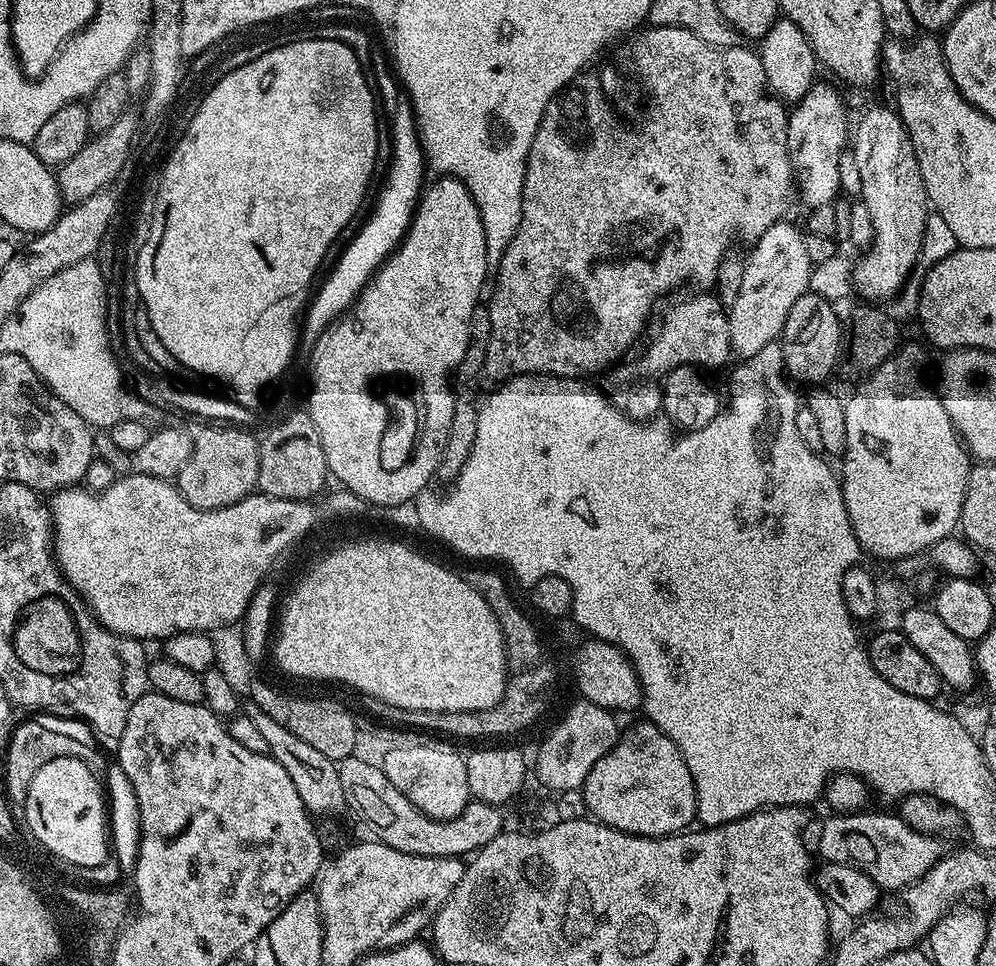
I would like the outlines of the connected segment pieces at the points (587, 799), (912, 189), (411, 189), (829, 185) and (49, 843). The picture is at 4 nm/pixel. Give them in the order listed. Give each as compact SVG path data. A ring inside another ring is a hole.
M650 722L644 724L636 724L629 732L621 731L618 741L607 754L594 764L594 769L590 770L587 775L584 787L580 790L580 794L584 796L584 802L591 811L591 817L597 819L601 824L610 825L611 828L620 832L628 832L632 836L675 836L678 832L683 832L689 827L688 823L696 820L696 787L694 786L694 778L690 778L690 766L686 766L686 758L682 758L682 750L678 750L678 746L674 746L674 742L670 742L670 738L666 738L666 734L662 734L662 730L658 730L658 726L654 726Z
M891 107L872 108L861 118L860 125L857 128L855 125L854 128L850 152L851 155L852 152L856 155L856 176L860 179L859 199L866 206L866 210L870 210L870 222L874 226L872 244L861 255L864 257L855 261L852 269L852 287L855 295L860 295L865 301L884 302L895 297L896 293L909 283L911 276L908 275L920 260L920 247L924 245L924 227L930 214L928 195L922 182L920 163L916 160L916 147L910 142L899 114Z
M401 98L394 106L392 154L394 158L390 164L384 188L380 192L378 204L339 258L330 278L326 279L321 286L318 296L316 298L314 296L307 307L309 341L314 342L333 320L343 315L352 306L375 271L396 250L415 215L415 208L424 186L422 178L424 172L426 173L426 161L415 123L414 110L411 103L404 98Z
M813 83L812 89L801 98L788 114L788 156L792 160L794 180L798 185L798 200L811 210L831 204L840 192L840 159L846 156L846 145L850 140L850 124L848 128L848 112L844 109L844 100L837 85Z
M54 758L34 774L30 790L26 794L25 808L28 828L48 851L66 862L76 863L78 867L98 866L110 856L110 836L106 831L106 796L102 791L101 781L91 772L89 765L78 758Z

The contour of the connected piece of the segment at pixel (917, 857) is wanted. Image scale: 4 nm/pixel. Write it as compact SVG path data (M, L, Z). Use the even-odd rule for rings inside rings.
M868 811L832 814L820 828L821 861L854 866L866 872L882 890L903 890L921 880L945 855L946 848L933 833L911 828L898 814Z

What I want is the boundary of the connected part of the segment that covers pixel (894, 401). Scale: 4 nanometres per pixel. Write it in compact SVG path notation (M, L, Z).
M905 343L899 350L893 352L890 358L886 358L880 364L873 367L872 373L864 377L855 385L856 393L852 397L844 400L846 410L846 450L842 457L844 472L842 471L842 487L844 489L844 501L846 510L850 514L850 522L854 534L858 538L861 549L872 556L877 556L880 560L893 560L899 562L907 556L919 557L920 552L927 553L936 547L939 540L953 535L957 531L960 515L962 514L962 502L968 489L968 475L973 470L973 465L968 464L970 453L957 435L956 428L952 425L950 415L946 414L946 409L939 395L935 391L928 389L928 384L924 381L924 352L916 344Z

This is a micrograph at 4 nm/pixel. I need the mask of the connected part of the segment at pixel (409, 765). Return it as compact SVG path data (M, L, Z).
M408 744L405 748L392 746L389 753L385 755L385 762L382 765L387 778L401 791L402 794L422 814L430 819L448 820L454 819L456 815L462 814L472 796L470 782L466 778L467 759L463 755L459 756L452 748L443 748L440 744Z

